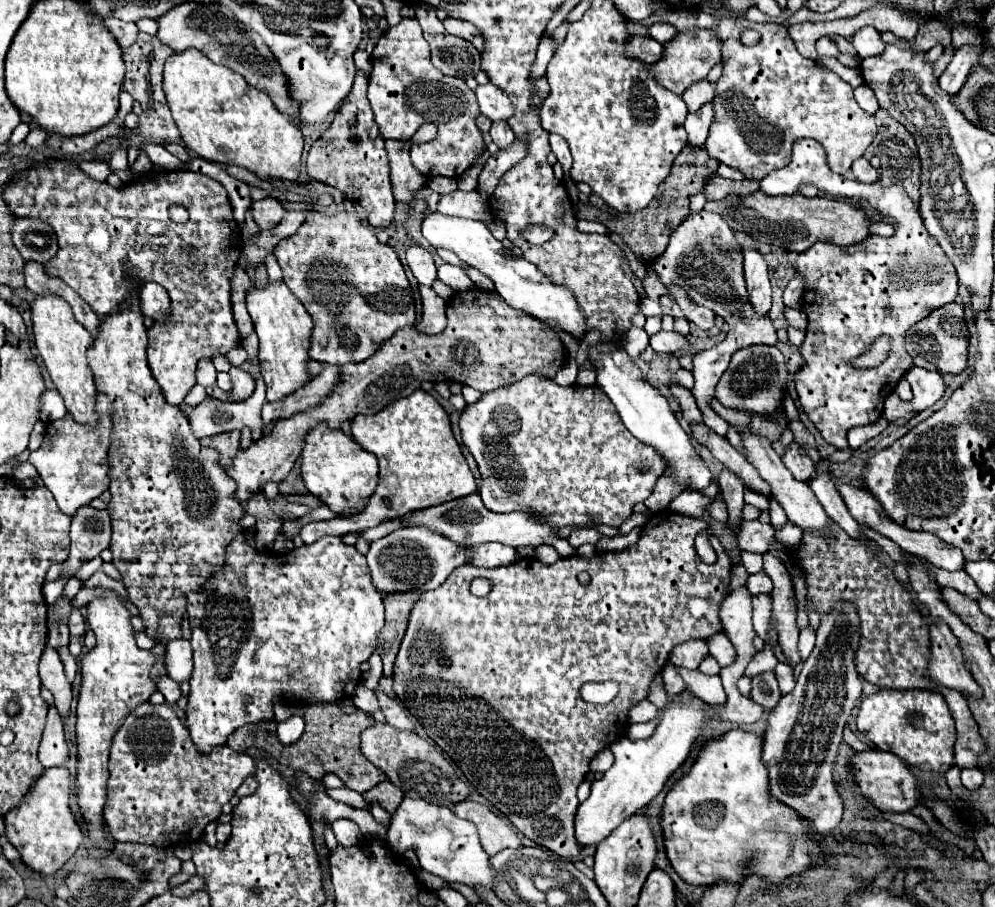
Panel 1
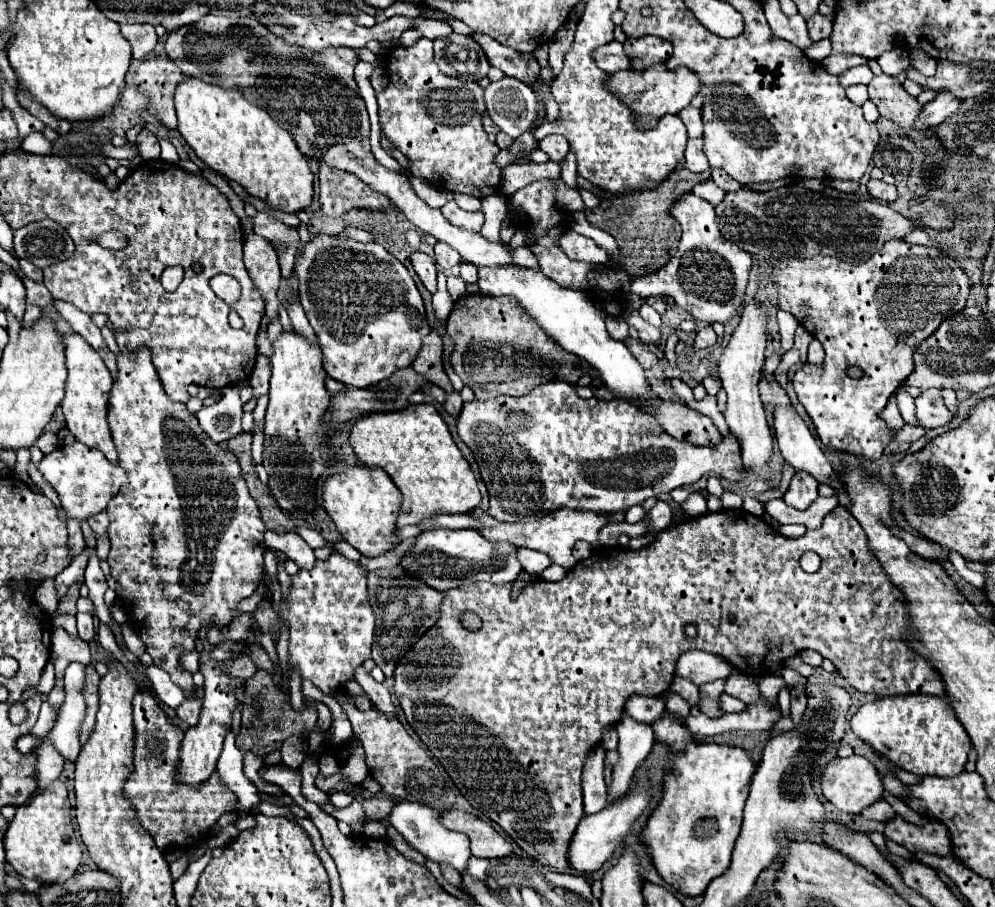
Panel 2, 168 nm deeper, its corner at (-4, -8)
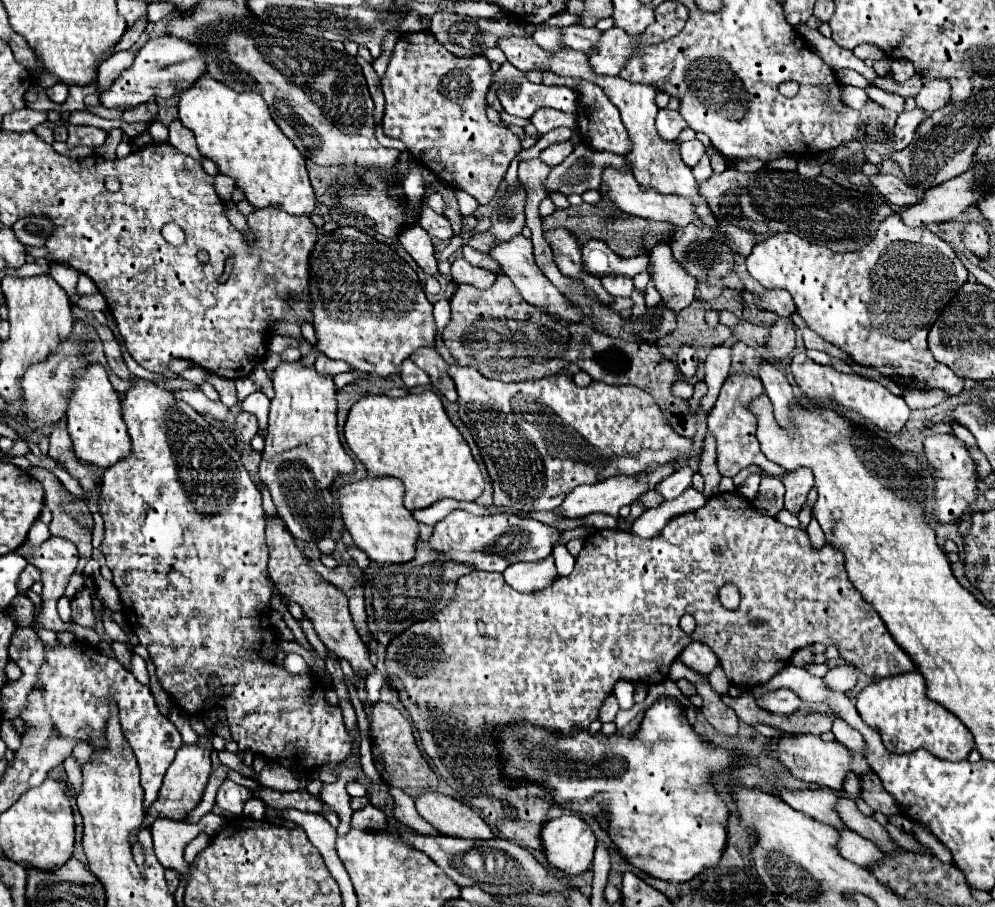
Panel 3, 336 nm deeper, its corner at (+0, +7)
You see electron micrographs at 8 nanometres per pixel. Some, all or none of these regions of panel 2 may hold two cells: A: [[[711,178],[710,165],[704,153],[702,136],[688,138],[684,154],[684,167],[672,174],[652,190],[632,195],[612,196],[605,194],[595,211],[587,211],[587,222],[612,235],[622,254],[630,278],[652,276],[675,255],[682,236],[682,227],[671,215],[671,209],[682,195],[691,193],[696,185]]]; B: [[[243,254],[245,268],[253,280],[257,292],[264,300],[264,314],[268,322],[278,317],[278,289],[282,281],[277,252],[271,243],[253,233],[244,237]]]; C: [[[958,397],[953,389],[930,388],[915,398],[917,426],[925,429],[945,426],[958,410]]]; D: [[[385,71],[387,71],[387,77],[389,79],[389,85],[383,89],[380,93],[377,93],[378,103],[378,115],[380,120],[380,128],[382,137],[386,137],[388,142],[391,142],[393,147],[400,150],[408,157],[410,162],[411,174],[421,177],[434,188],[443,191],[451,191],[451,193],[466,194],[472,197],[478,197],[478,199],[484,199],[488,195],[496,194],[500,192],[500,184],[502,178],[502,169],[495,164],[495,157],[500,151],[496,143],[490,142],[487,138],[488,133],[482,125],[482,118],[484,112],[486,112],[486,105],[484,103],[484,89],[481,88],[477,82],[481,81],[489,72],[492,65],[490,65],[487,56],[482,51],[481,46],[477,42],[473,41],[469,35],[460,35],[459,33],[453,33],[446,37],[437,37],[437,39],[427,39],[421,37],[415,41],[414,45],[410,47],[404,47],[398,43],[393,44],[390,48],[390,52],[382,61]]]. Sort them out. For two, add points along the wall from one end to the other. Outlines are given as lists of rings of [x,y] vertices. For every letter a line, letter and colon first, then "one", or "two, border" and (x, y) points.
A: two, border (684, 167), (686, 166), (694, 172), (709, 170)
B: one
C: two, border (938, 389), (944, 405), (953, 414)
D: two, border (433, 40), (433, 60), (437, 67), (444, 74), (473, 80), (476, 83)

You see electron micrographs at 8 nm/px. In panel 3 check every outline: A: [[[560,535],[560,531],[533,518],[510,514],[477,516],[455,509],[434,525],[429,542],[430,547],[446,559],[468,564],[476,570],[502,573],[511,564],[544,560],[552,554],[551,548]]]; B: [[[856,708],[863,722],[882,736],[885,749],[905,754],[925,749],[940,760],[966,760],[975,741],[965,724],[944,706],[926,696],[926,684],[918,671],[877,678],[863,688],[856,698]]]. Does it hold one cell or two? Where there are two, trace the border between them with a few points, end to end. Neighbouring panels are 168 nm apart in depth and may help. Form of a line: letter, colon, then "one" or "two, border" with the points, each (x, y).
A: one
B: one

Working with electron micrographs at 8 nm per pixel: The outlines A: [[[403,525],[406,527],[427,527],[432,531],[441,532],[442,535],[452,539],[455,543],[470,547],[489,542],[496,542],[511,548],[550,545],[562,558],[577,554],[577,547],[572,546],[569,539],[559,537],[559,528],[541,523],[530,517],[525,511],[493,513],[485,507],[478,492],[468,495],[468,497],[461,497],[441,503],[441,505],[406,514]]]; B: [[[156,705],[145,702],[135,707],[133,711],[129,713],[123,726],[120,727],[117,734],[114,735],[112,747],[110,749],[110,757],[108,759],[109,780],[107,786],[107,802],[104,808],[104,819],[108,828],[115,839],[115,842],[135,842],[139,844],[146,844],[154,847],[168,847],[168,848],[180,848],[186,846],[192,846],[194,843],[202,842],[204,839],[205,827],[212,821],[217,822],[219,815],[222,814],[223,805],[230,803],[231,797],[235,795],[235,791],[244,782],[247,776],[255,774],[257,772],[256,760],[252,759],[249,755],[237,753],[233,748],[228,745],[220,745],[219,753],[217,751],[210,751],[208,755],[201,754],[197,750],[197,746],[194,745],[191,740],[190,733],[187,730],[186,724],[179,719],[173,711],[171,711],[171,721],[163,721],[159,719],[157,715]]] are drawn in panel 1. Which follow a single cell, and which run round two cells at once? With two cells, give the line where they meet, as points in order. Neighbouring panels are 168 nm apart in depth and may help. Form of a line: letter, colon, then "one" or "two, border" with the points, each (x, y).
A: one
B: one

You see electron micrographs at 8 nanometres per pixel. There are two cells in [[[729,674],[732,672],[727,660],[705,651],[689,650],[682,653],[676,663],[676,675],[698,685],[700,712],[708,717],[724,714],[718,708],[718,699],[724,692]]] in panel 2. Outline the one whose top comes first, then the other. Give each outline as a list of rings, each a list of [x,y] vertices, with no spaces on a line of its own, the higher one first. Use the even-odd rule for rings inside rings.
[[[689,650],[680,655],[676,663],[676,675],[701,686],[716,679],[727,678],[731,672],[730,663],[720,655],[700,650]]]
[[[726,678],[716,679],[711,683],[698,686],[700,693],[700,708],[704,715],[720,716],[724,713],[718,708],[718,699],[724,692]]]

